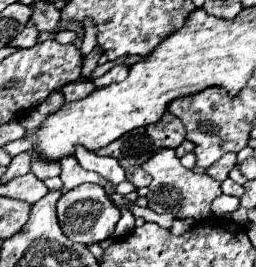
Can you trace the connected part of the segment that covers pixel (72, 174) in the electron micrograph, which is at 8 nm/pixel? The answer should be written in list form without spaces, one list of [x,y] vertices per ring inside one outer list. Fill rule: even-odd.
[[[72,156],[72,158],[62,158],[62,160],[60,160],[60,166],[62,166],[60,180],[64,182],[64,188],[66,188],[66,190],[76,188],[76,186],[80,186],[80,184],[84,184],[84,182],[94,182],[94,184],[104,186],[104,190],[106,190],[108,194],[112,194],[112,190],[108,190],[108,182],[104,182],[104,178],[100,178],[100,174],[84,170],[84,168],[76,162],[74,156]]]

